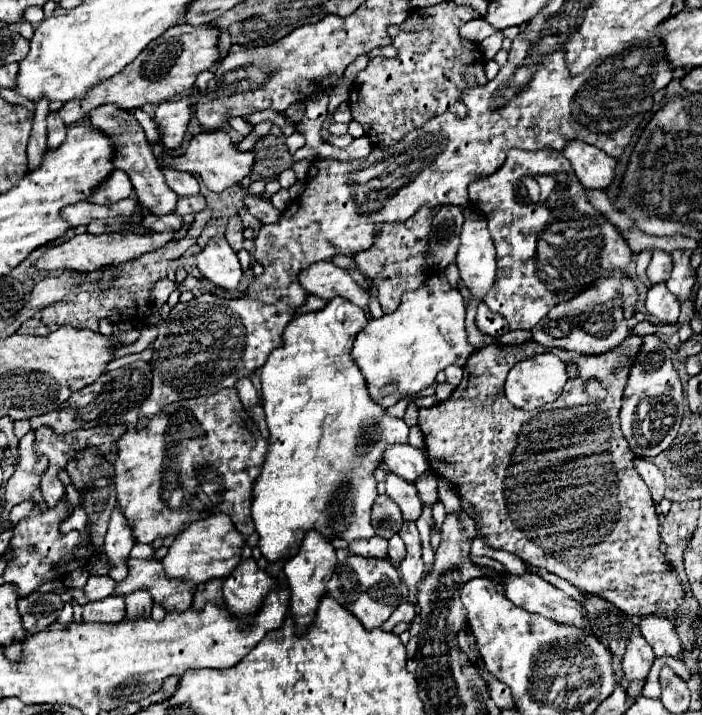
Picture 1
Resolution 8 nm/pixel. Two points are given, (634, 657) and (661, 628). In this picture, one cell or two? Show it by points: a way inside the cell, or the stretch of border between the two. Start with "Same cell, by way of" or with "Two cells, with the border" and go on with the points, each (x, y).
Two cells, with the border (636, 622), (641, 635), (652, 647), (656, 658)

